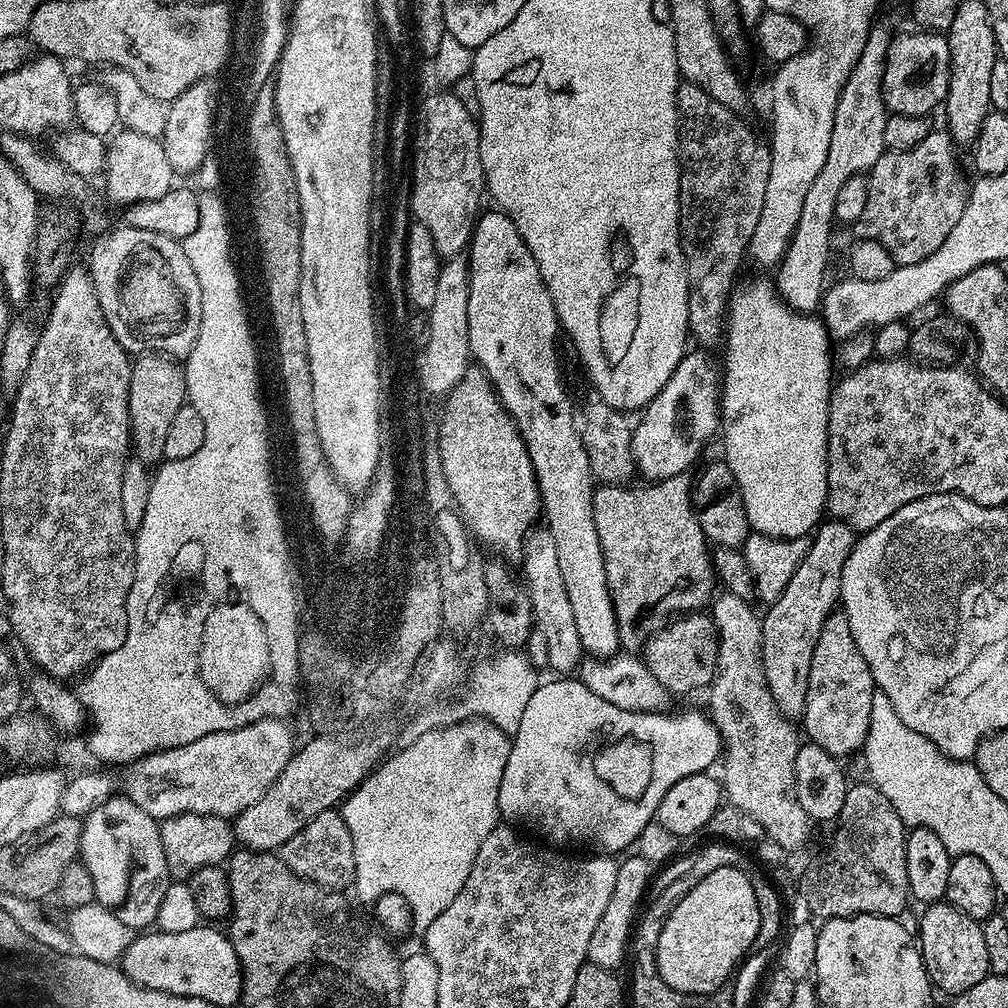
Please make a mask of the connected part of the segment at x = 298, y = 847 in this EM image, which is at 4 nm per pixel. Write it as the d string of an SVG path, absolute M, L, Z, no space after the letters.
M335 809L316 815L283 844L278 854L291 872L324 888L342 890L346 888L346 883L349 885L355 879L353 838L343 815Z

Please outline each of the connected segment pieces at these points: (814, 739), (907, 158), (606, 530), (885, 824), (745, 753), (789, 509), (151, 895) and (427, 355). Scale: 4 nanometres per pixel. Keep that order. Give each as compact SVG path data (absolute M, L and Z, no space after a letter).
M842 610L829 614L822 622L822 634L818 634L818 643L814 645L814 658L810 658L810 678L806 690L806 706L802 717L802 732L811 743L822 746L826 754L845 758L850 752L859 753L864 747L870 730L870 705L874 703L874 694L878 691L870 666L850 634L850 622Z
M930 130L918 146L901 152L885 151L874 162L874 166L867 173L868 197L866 198L866 210L862 210L862 218L854 225L854 232L859 239L873 240L886 250L897 265L922 262L922 258L930 258L942 242L946 242L946 234L954 230L958 218L962 218L962 210L968 204L970 191L969 181L964 181L960 168L956 165L956 152L958 146L952 141L952 135L946 130Z
M681 474L644 486L648 488L602 484L592 493L594 526L602 548L607 586L616 611L618 638L625 653L639 653L646 643L644 607L647 604L669 604L676 614L692 614L713 599L714 569L710 545L702 526L698 526L698 518L692 508L693 483L691 475Z
M870 782L853 783L846 794L846 802L840 815L834 821L836 829L828 849L809 866L801 878L804 887L804 900L814 915L821 921L851 916L891 916L903 917L904 907L910 904L908 875L906 874L906 825L898 818L898 810L890 806L886 794Z
M721 591L711 601L712 625L716 628L716 639L719 640L720 645L716 676L706 689L706 695L708 695L706 708L720 735L722 765L724 764L722 792L727 803L733 808L750 814L750 818L755 818L762 825L762 830L766 830L766 834L770 834L770 838L778 842L778 846L795 850L807 842L808 831L814 828L813 821L808 819L806 810L798 806L798 794L794 794L794 758L798 758L802 736L797 725L795 728L792 725L795 723L776 709L776 703L770 694L770 686L766 686L766 674L762 666L761 617L758 612L756 616L752 606L741 596L726 591Z
M771 279L752 280L749 284L742 285L741 288L739 285L728 297L726 335L722 341L723 352L722 395L720 398L722 436L724 432L724 456L722 456L722 460L723 463L730 466L730 470L734 474L734 482L740 491L742 506L746 506L748 527L751 531L761 532L763 536L774 536L780 539L807 537L821 523L828 503L828 403L832 397L834 383L834 375L832 376L832 372L834 373L834 341L828 335L828 328L823 319L806 312L797 312L795 308L783 300Z
M114 794L106 802L91 808L80 826L78 860L86 866L94 882L95 903L112 909L133 930L144 930L155 925L158 906L162 904L170 877L166 866L166 850L162 850L159 823L153 816L146 814L146 810L134 806L134 802L123 794Z
M463 255L445 259L440 266L438 274L438 286L434 293L434 306L426 309L429 322L430 338L426 342L424 349L418 354L418 360L414 368L415 375L418 377L418 384L421 389L430 397L437 396L443 398L448 395L450 390L458 383L469 370L470 353L468 351L468 331L470 322L466 314L466 306L470 306L470 286L468 285L468 261Z

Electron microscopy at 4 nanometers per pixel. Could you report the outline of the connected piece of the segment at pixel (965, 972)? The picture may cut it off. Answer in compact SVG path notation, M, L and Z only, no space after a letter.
M947 902L929 904L923 911L920 916L918 947L928 971L928 978L937 993L945 992L948 998L961 996L966 990L970 990L970 986L978 986L978 982L982 982L990 974L986 958L986 938L982 938L984 925L981 921L970 918L970 914L962 914L962 910Z

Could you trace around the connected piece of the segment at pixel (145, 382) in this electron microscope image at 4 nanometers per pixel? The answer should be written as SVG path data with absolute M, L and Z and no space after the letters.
M140 354L132 360L128 391L128 426L130 448L135 459L147 466L159 465L164 460L166 433L187 398L184 369L173 357L163 354Z

